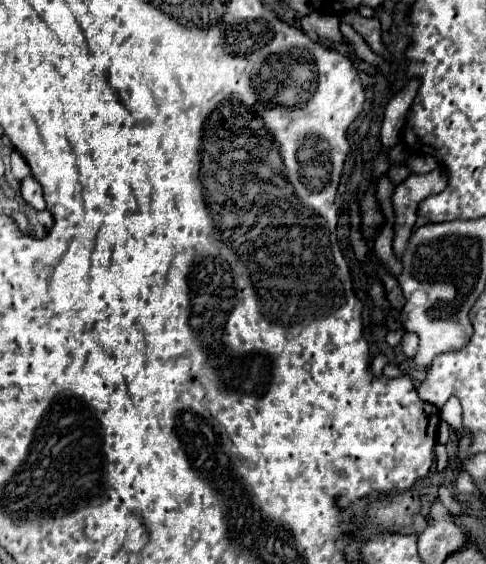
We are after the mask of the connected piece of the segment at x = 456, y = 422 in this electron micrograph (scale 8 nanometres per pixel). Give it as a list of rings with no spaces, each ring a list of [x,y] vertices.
[[[451,396],[440,411],[440,417],[458,432],[465,432],[462,424],[462,407],[459,399]]]

